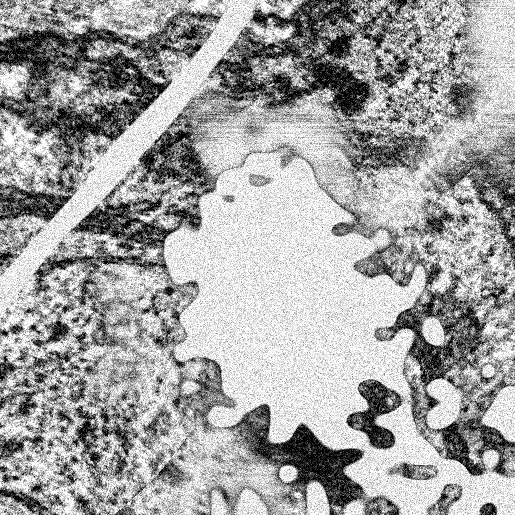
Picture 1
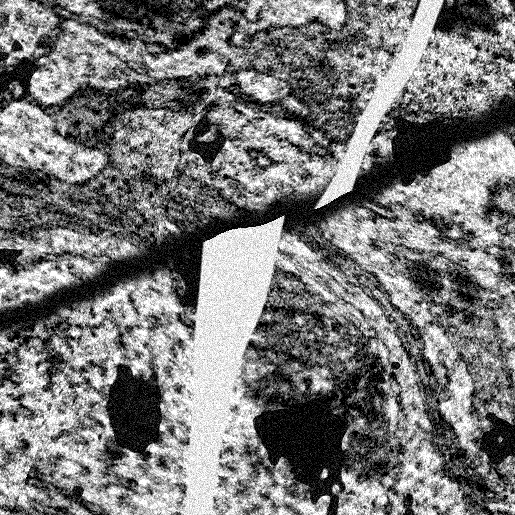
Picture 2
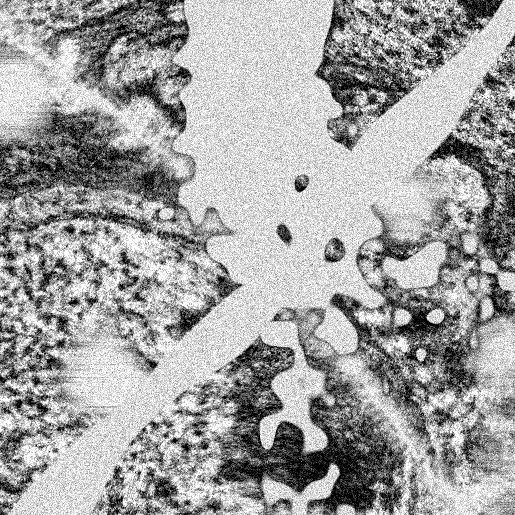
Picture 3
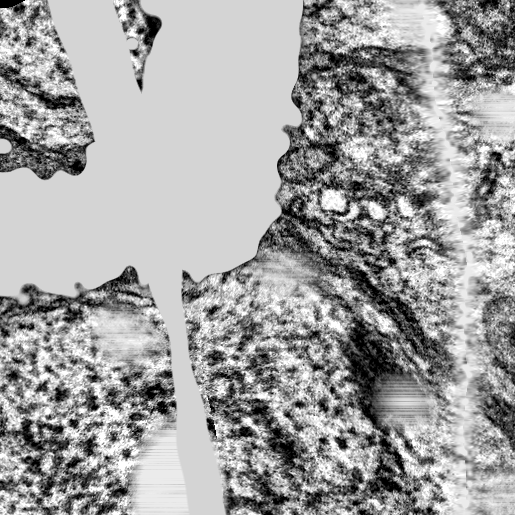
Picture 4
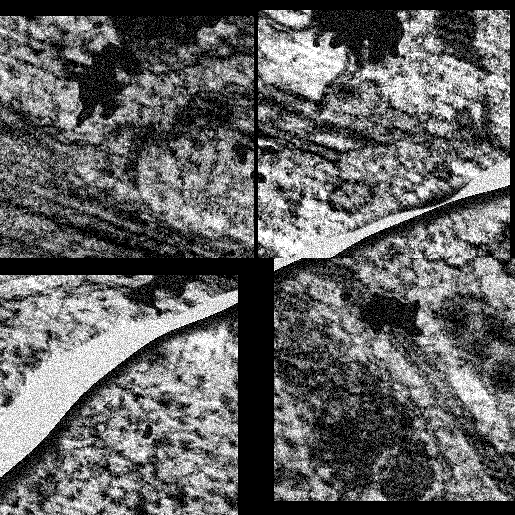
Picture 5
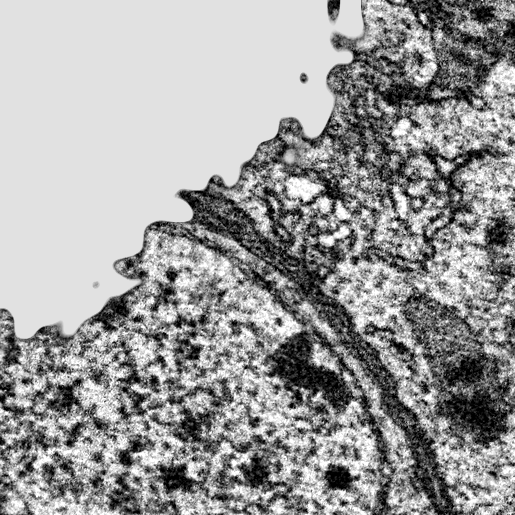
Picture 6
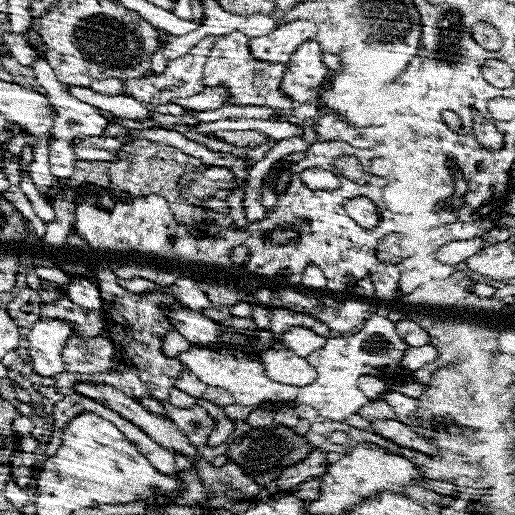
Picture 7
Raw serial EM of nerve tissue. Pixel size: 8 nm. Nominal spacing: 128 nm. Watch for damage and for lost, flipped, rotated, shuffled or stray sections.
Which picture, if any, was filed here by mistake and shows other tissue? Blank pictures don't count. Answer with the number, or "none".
7

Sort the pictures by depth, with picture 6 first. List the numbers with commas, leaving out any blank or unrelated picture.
6, 4, 5, 2, 3, 1

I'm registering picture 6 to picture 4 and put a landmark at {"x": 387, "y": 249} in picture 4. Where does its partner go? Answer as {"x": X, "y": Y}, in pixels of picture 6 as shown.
{"x": 343, "y": 248}

